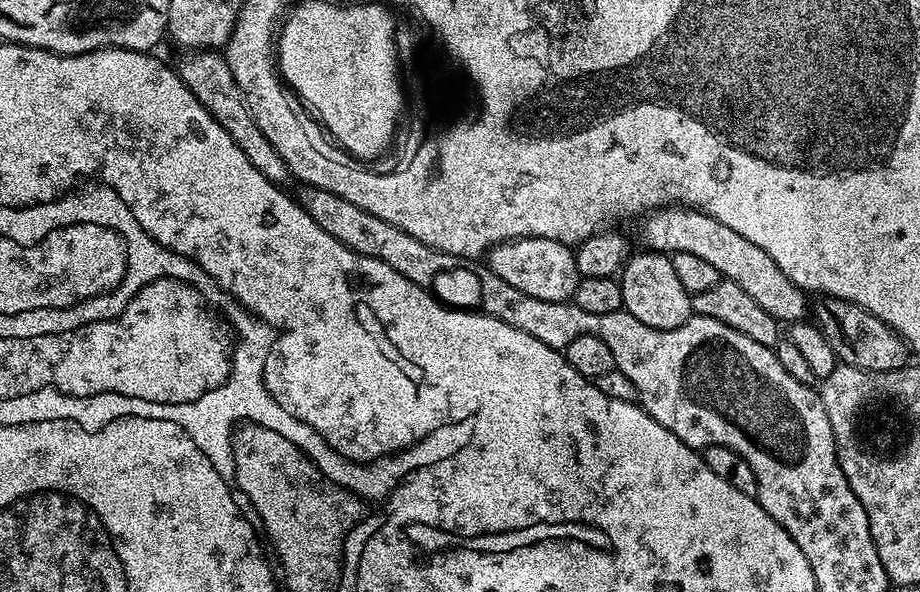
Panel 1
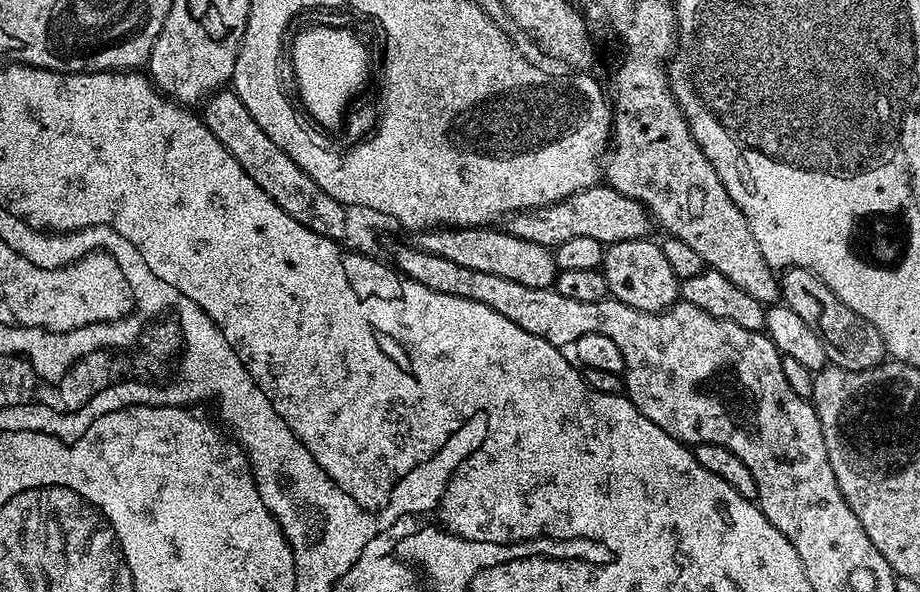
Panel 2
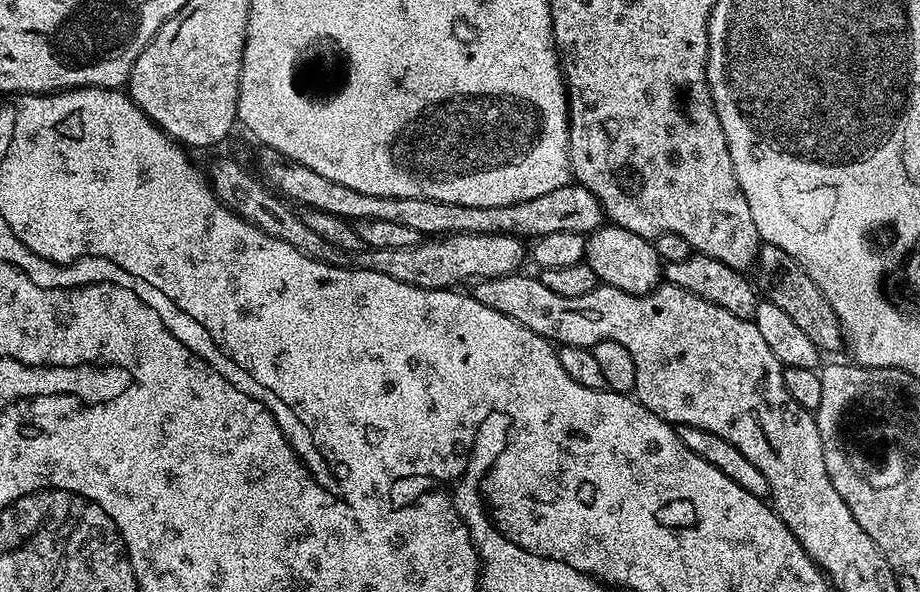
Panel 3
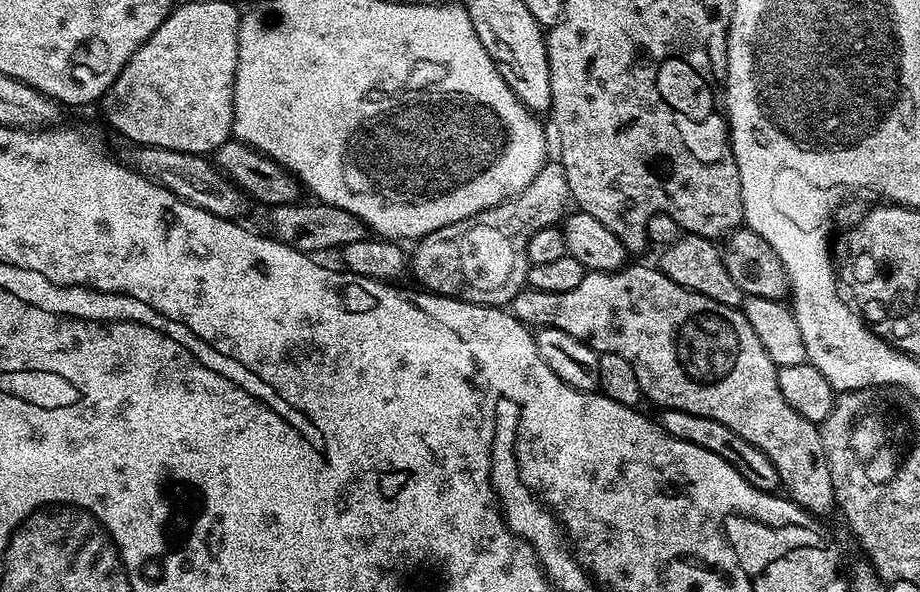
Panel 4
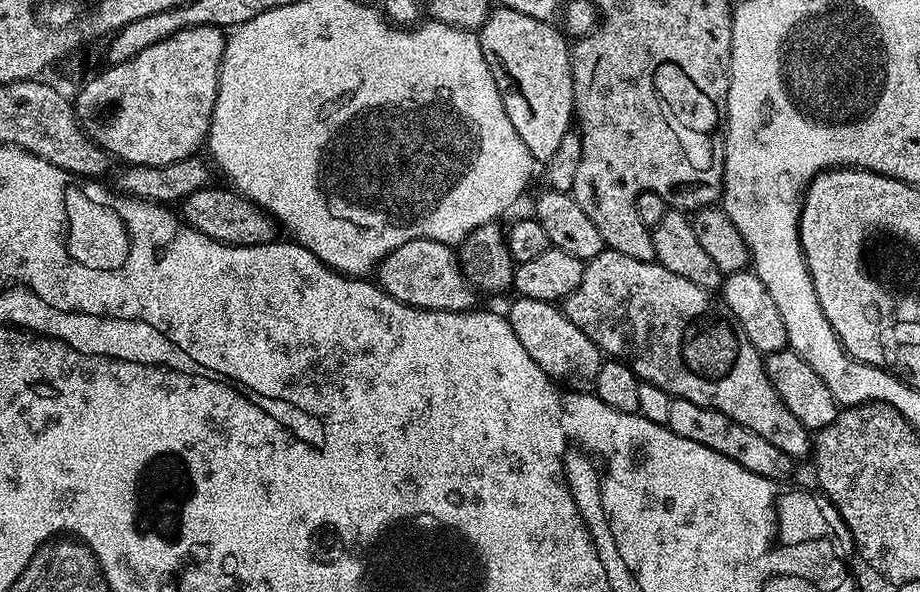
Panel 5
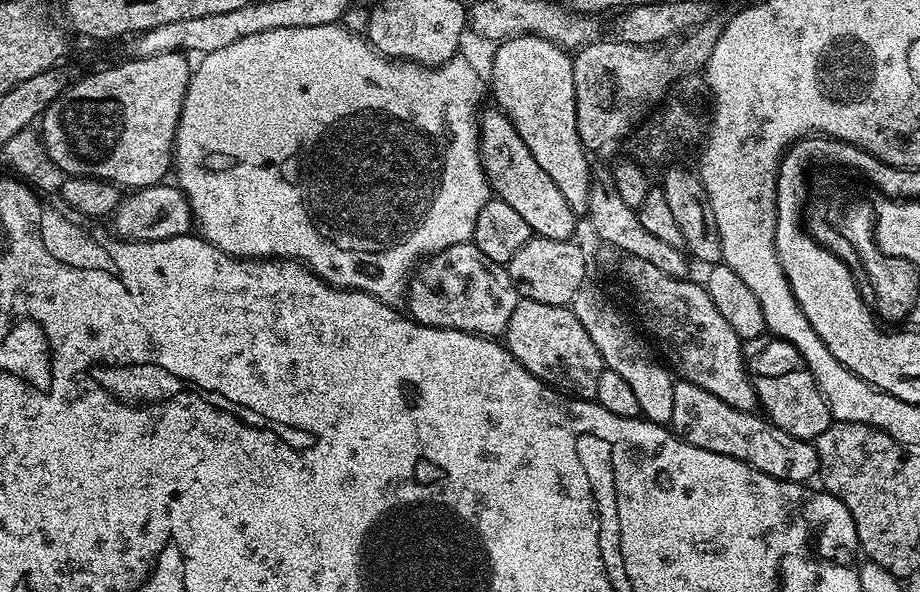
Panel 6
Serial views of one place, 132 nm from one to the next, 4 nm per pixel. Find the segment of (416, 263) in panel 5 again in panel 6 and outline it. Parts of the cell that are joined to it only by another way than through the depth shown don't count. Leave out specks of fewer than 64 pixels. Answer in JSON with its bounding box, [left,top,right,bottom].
[406,242,521,337]

